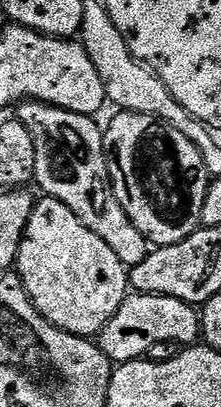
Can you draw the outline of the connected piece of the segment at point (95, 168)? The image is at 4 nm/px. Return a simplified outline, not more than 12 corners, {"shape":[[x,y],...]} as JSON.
{"shape":[[42,101],[16,120],[34,181],[122,265],[150,240],[114,194],[97,120]]}

